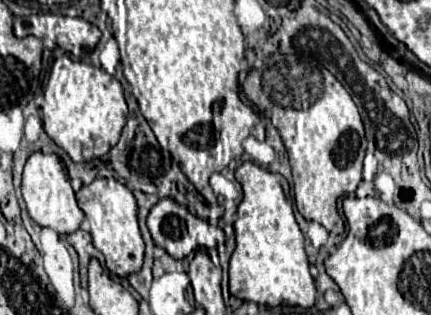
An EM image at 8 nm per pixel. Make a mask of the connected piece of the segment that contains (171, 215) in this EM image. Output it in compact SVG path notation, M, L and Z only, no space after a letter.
M163 197L151 207L151 211L147 215L147 229L151 231L155 245L163 247L173 259L185 259L191 251L195 251L197 247L203 247L206 248L213 264L216 267L220 266L217 243L225 243L224 231L218 226L212 226L207 221L192 215L175 199Z

